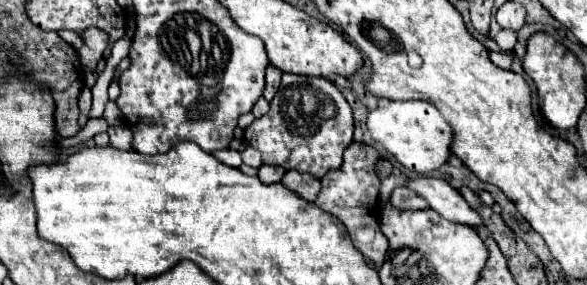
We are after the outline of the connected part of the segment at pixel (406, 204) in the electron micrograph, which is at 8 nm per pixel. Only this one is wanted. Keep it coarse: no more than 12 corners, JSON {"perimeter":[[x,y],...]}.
{"perimeter":[[395,188],[391,204],[401,210],[427,210],[411,188]]}

